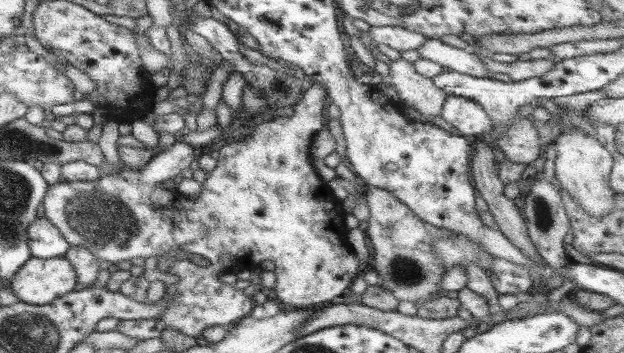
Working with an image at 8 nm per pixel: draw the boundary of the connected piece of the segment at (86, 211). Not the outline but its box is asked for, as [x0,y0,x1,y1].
[42,85,362,337]

